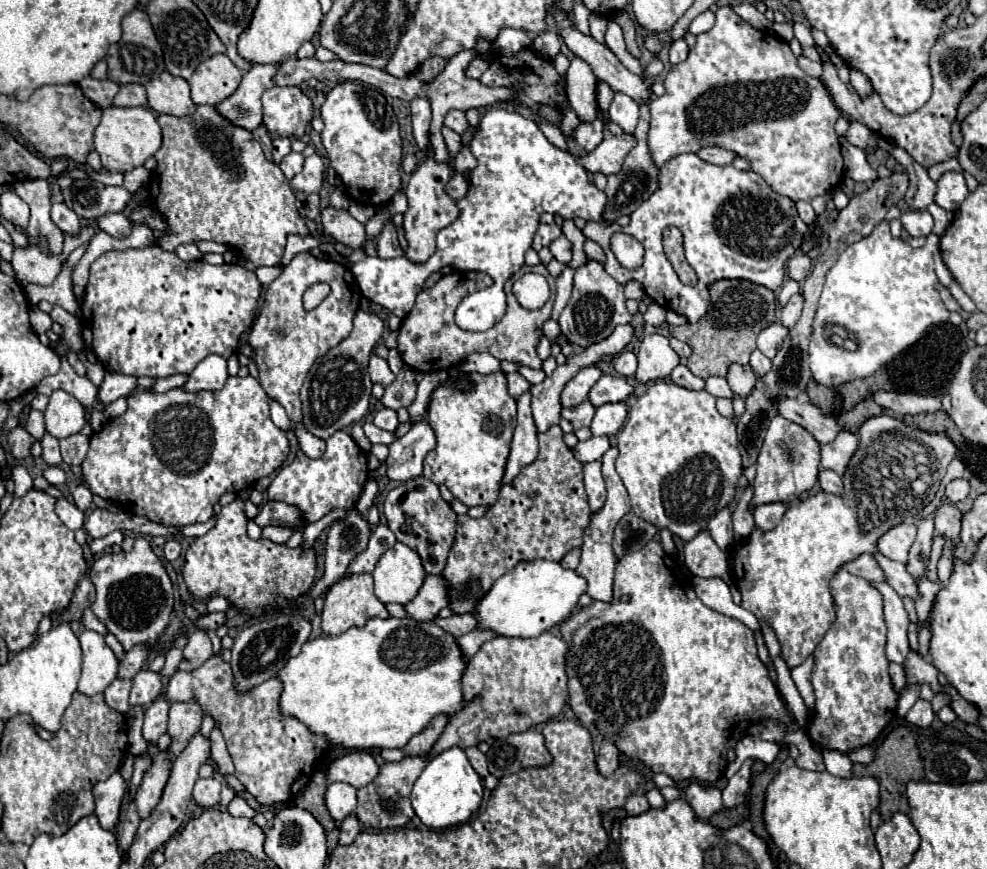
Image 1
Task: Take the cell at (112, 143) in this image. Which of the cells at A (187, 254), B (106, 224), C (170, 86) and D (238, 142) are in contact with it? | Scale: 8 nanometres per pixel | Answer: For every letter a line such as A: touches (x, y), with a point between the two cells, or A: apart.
A: apart
B: apart
C: touches (151, 110)
D: touches (161, 134)

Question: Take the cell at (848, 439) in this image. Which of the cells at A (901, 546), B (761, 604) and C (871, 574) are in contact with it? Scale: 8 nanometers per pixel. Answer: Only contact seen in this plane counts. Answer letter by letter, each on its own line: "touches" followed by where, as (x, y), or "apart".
A: apart
B: touches (851, 455)
C: apart

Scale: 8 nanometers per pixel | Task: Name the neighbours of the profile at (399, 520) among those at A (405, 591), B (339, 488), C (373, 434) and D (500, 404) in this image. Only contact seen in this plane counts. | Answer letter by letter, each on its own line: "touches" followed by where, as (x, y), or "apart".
A: touches (415, 552)
B: apart
C: apart
D: touches (430, 479)

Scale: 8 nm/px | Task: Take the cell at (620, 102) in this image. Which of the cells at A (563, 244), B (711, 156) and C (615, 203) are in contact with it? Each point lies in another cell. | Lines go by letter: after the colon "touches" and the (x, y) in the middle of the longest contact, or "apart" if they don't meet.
A: apart
B: apart
C: touches (638, 118)

